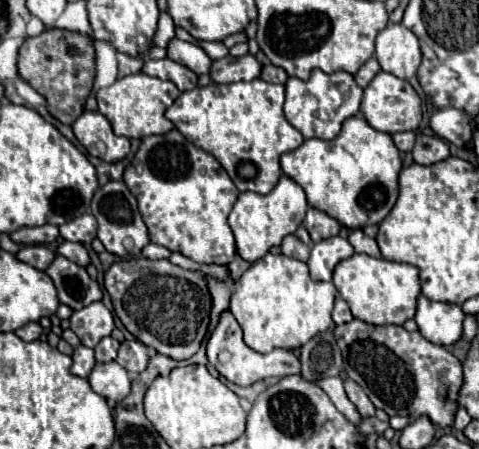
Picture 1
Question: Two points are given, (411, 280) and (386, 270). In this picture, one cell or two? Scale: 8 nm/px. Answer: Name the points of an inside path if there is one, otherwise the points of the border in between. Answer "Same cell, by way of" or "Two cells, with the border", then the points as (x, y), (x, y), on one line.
Same cell, by way of (400, 270)

